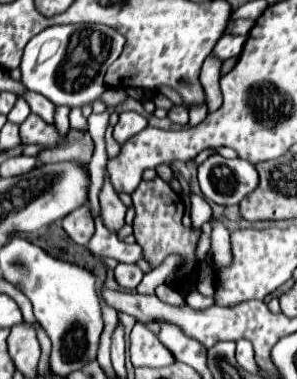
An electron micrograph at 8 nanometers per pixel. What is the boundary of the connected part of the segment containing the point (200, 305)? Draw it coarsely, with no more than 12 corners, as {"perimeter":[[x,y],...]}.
{"perimeter":[[199,291],[187,295],[187,305],[203,311],[215,305],[215,297],[205,297]]}

